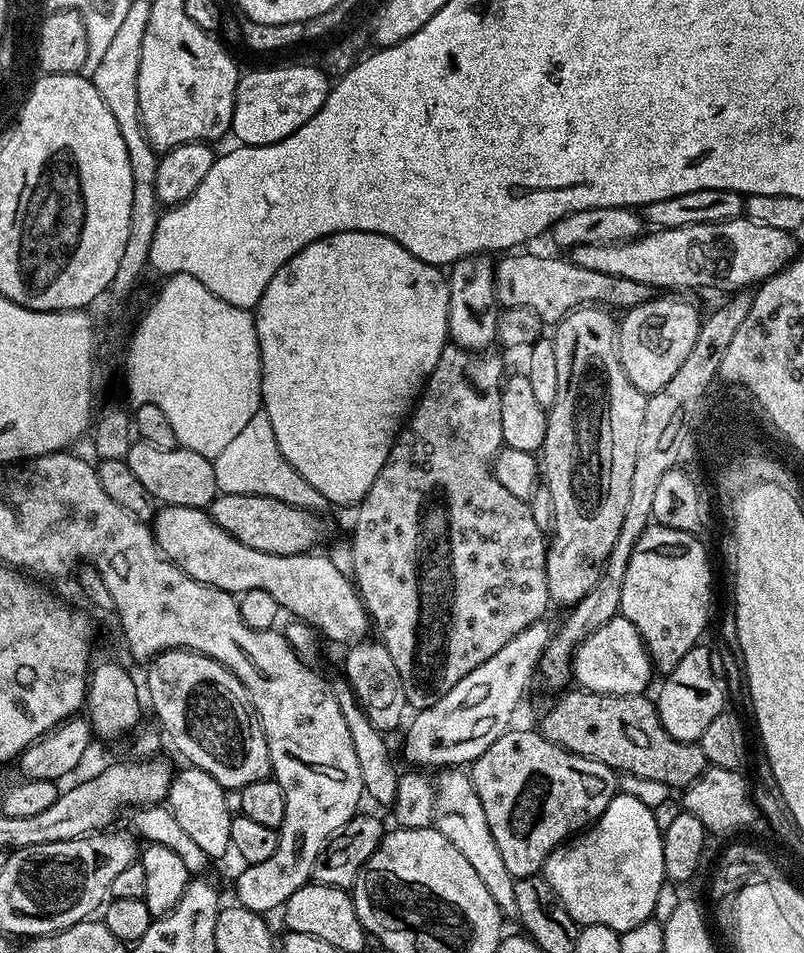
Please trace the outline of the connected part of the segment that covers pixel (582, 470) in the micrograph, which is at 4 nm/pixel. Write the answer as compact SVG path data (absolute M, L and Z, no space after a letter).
M604 306L576 308L569 316L559 321L554 328L556 336L554 335L552 345L554 355L558 358L558 395L554 397L552 407L547 409L548 425L542 449L542 480L548 489L550 498L554 498L554 518L550 529L550 539L547 541L548 552L546 554L548 599L553 605L571 606L578 603L592 589L594 582L598 582L606 558L610 558L610 550L614 550L614 542L618 542L618 530L622 530L622 518L626 515L626 506L630 502L630 478L634 478L634 458L638 458L638 438L642 438L642 417L646 415L648 396L637 390L634 382L630 382L630 378L626 378L626 370L620 361L620 351L616 349L618 320L617 317L614 318L611 315L615 316Z

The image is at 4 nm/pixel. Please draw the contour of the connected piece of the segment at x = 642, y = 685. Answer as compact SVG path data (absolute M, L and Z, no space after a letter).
M615 616L610 622L606 622L606 626L602 626L598 630L594 630L594 634L590 634L587 638L576 647L576 651L572 657L572 675L575 683L581 689L590 692L601 692L602 694L614 694L615 696L638 696L647 693L649 690L648 683L654 677L654 669L652 666L652 657L648 655L648 647L644 644L639 630L630 623L624 616Z

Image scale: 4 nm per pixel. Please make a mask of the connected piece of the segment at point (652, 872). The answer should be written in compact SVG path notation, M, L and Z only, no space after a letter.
M620 792L613 796L610 806L606 806L595 824L555 848L546 858L542 869L544 881L551 886L577 925L610 926L610 930L621 933L653 919L658 890L666 881L662 862L662 824L656 821L656 816L657 813L638 802L638 798Z

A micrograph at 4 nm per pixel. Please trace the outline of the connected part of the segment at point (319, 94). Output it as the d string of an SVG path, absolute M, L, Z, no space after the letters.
M288 64L285 68L245 71L236 87L231 135L237 136L241 145L257 148L297 132L326 102L330 91L329 77L316 68L308 64Z

